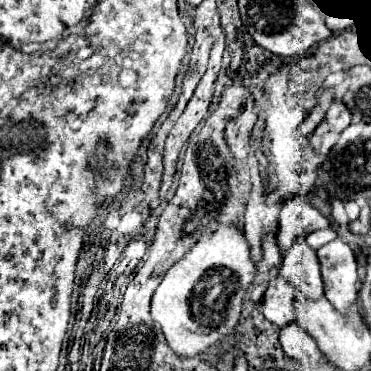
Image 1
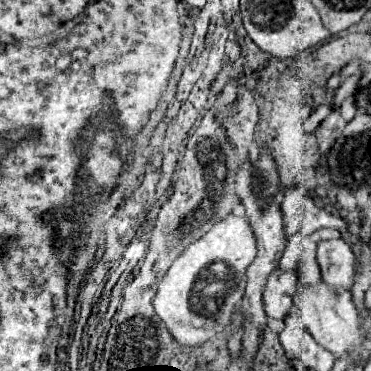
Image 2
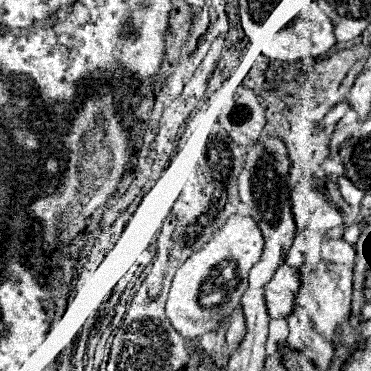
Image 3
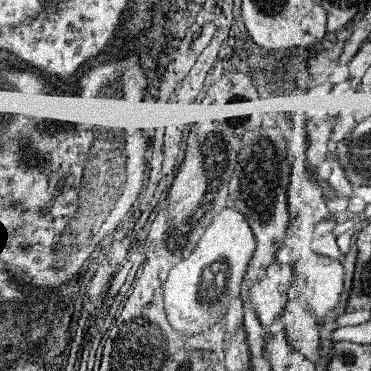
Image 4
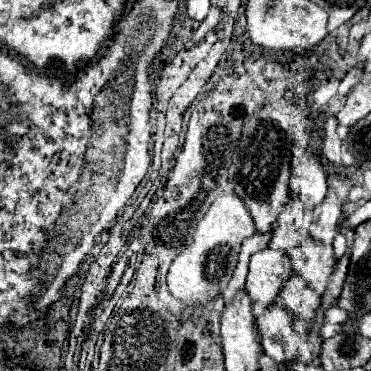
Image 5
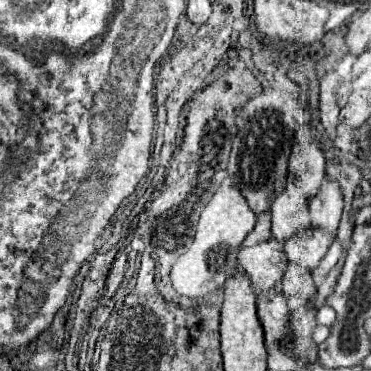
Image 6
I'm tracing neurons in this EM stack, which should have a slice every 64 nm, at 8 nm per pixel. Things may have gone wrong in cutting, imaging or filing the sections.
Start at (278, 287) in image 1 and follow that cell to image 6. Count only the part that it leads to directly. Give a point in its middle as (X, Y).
(266, 265)

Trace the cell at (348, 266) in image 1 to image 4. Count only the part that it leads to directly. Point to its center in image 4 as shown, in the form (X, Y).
(324, 244)

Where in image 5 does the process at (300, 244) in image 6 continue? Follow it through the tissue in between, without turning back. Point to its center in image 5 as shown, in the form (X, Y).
(316, 261)

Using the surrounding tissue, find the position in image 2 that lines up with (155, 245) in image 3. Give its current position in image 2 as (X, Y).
(147, 238)

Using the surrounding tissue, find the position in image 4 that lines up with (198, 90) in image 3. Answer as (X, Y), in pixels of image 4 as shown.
(201, 84)

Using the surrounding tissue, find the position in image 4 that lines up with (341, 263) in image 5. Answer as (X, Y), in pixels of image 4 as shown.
(341, 268)

